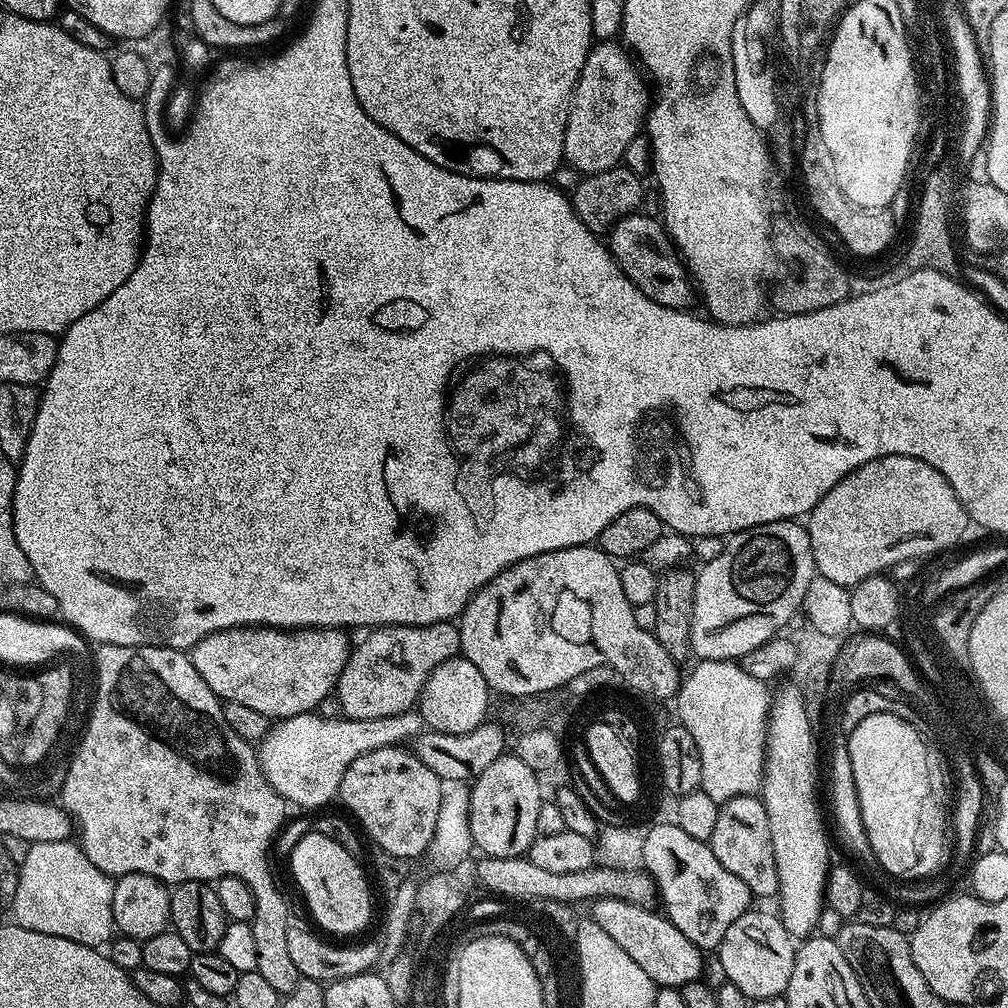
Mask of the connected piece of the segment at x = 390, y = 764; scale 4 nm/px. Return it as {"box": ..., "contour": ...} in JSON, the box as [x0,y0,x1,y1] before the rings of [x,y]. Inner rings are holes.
{"box":[339,746,445,858],"contour":[[[404,746],[394,748],[379,748],[370,750],[370,754],[362,754],[350,762],[346,774],[340,783],[339,799],[344,799],[346,807],[352,811],[351,819],[361,829],[368,831],[368,836],[377,845],[381,852],[388,852],[390,855],[415,858],[423,857],[427,853],[431,839],[435,836],[438,810],[442,804],[445,781],[441,780],[430,766],[425,766],[416,753]]]}

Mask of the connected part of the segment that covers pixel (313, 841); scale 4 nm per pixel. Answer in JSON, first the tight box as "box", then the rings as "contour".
{"box":[292,830,372,938],"contour":[[[308,830],[292,848],[292,876],[313,918],[325,928],[325,933],[337,932],[340,936],[348,936],[340,938],[352,938],[372,920],[372,888],[360,862],[342,850],[338,842],[315,830]]]}

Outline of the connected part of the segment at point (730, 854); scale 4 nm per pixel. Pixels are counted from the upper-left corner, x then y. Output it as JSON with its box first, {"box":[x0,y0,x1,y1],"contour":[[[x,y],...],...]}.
{"box":[710,795,778,897],"contour":[[[759,795],[730,798],[720,805],[718,822],[710,841],[714,858],[742,878],[753,897],[775,897],[778,893],[778,866],[774,866],[774,846],[770,842],[770,820],[766,818],[766,806]]]}

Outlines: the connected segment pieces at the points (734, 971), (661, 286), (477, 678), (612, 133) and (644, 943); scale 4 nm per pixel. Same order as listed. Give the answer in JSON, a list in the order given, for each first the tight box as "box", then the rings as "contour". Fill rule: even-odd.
[{"box":[718,911,798,1001],"contour":[[[756,911],[742,914],[742,918],[738,918],[730,930],[726,930],[726,938],[722,938],[718,949],[723,979],[738,986],[749,1001],[785,995],[798,947],[794,937],[785,930],[779,915]]]},{"box":[606,210,694,309],"contour":[[[637,210],[631,216],[623,216],[618,223],[612,225],[606,236],[609,252],[618,262],[622,274],[626,274],[626,278],[630,278],[630,282],[634,282],[634,286],[638,286],[638,290],[646,294],[646,298],[658,302],[658,306],[691,309],[694,285],[676,245],[655,215],[643,216],[642,213],[643,211]]]},{"box":[418,654,490,734],"contour":[[[461,654],[442,662],[442,666],[432,671],[428,681],[424,683],[424,689],[420,691],[418,711],[424,715],[427,727],[433,732],[466,734],[485,723],[488,696],[490,697],[490,689],[486,678],[478,674],[478,666],[474,666],[474,662]]]},{"box":[563,42,649,174],"contour":[[[620,42],[597,43],[589,52],[572,92],[564,135],[563,163],[580,174],[617,167],[623,161],[624,151],[631,140],[641,135],[649,107],[649,85],[629,49]]]},{"box":[590,896,705,989],"contour":[[[609,896],[595,901],[591,908],[590,919],[602,926],[602,930],[606,930],[606,934],[610,934],[610,938],[614,938],[614,942],[618,942],[618,946],[622,946],[622,950],[626,950],[626,954],[630,954],[630,958],[634,958],[660,988],[680,989],[705,975],[705,953],[659,911]]]}]

